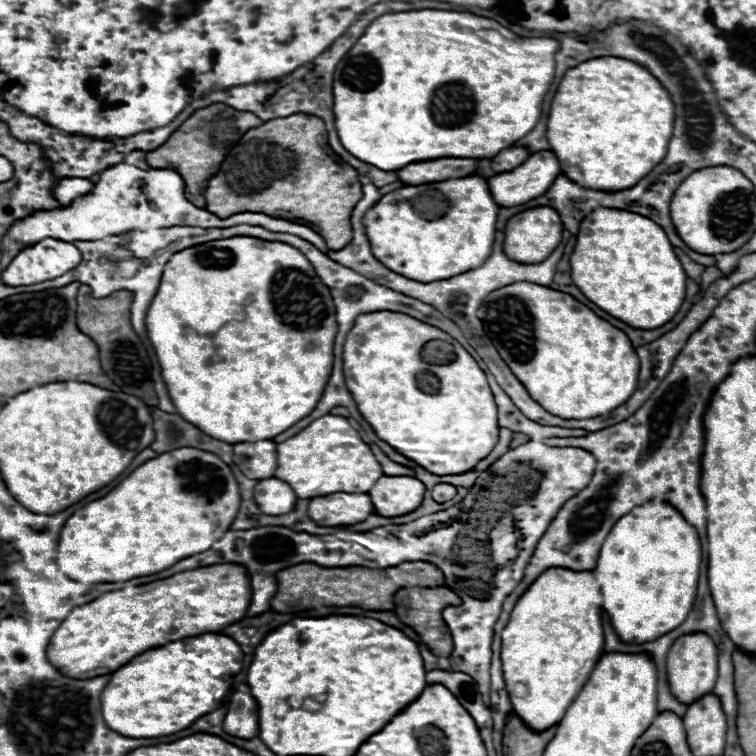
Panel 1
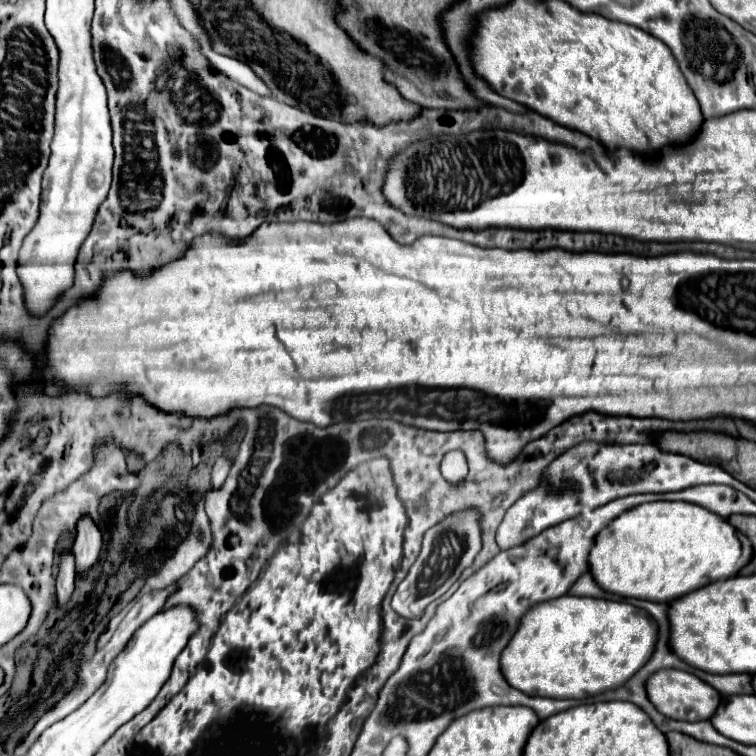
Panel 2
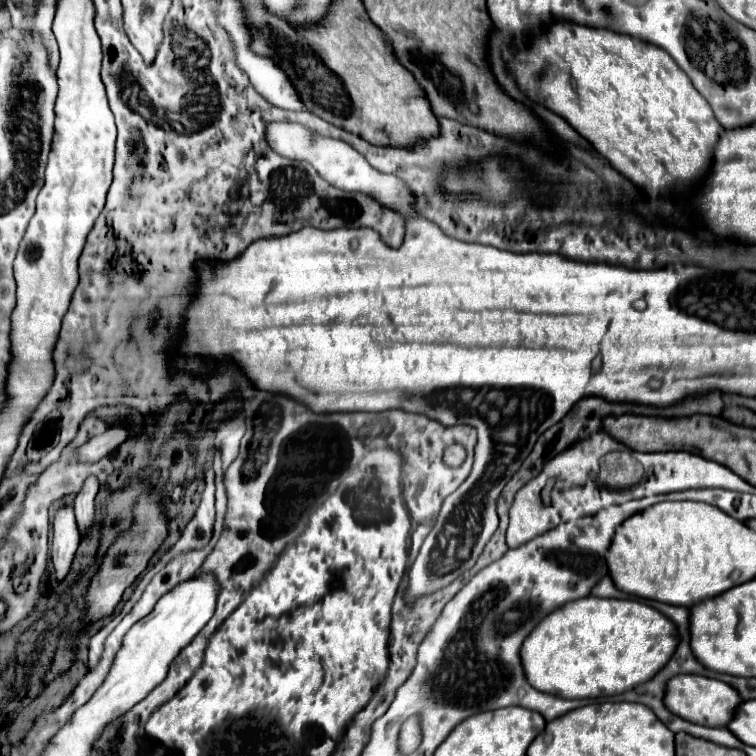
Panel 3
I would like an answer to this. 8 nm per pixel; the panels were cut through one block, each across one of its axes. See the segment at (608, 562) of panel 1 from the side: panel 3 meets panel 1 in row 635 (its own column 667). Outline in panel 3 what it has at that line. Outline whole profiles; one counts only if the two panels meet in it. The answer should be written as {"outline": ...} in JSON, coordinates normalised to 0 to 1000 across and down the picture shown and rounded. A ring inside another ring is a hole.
{"outline":[[[775,788],[725,812],[693,847],[690,873],[704,907],[741,923],[791,923],[862,899],[894,862],[894,825],[844,794]]]}

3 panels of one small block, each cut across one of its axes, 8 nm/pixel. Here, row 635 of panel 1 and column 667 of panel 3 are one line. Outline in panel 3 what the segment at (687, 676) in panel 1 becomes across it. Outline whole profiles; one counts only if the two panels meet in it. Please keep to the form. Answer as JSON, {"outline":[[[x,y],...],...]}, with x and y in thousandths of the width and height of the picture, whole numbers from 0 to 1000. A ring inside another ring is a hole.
{"outline":[[[905,892],[905,894],[892,894],[884,902],[878,931],[884,931],[886,942],[892,942],[899,950],[907,950],[910,955],[942,960],[942,963],[960,963],[966,958],[966,952],[974,947],[974,939],[981,931],[981,923],[974,910],[968,910],[966,905],[960,905],[955,899]]]}

